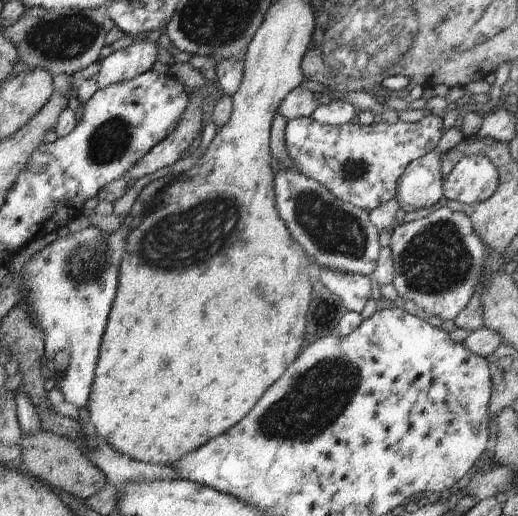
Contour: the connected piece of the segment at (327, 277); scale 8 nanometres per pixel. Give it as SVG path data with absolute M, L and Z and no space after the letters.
M321 269L319 281L330 292L341 298L342 304L349 311L361 314L368 300L372 298L370 293L371 279L371 276Z

